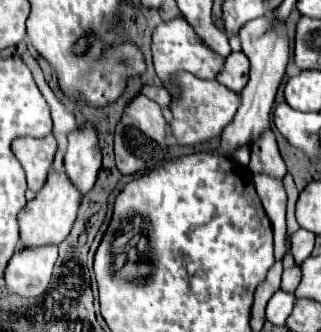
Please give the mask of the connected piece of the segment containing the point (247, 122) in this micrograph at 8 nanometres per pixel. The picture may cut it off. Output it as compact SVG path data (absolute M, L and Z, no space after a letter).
M269 16L263 18L255 18L251 22L247 22L241 32L241 46L245 56L251 62L251 72L249 72L249 82L247 86L241 90L241 110L237 110L235 118L231 120L229 126L225 126L223 134L221 134L221 148L219 154L225 158L233 158L235 150L241 146L251 146L253 142L257 142L261 138L261 134L265 134L271 128L271 108L275 102L275 94L277 88L281 84L281 78L285 74L285 66L289 62L289 38L287 38L287 26L283 24L281 28L273 28Z

